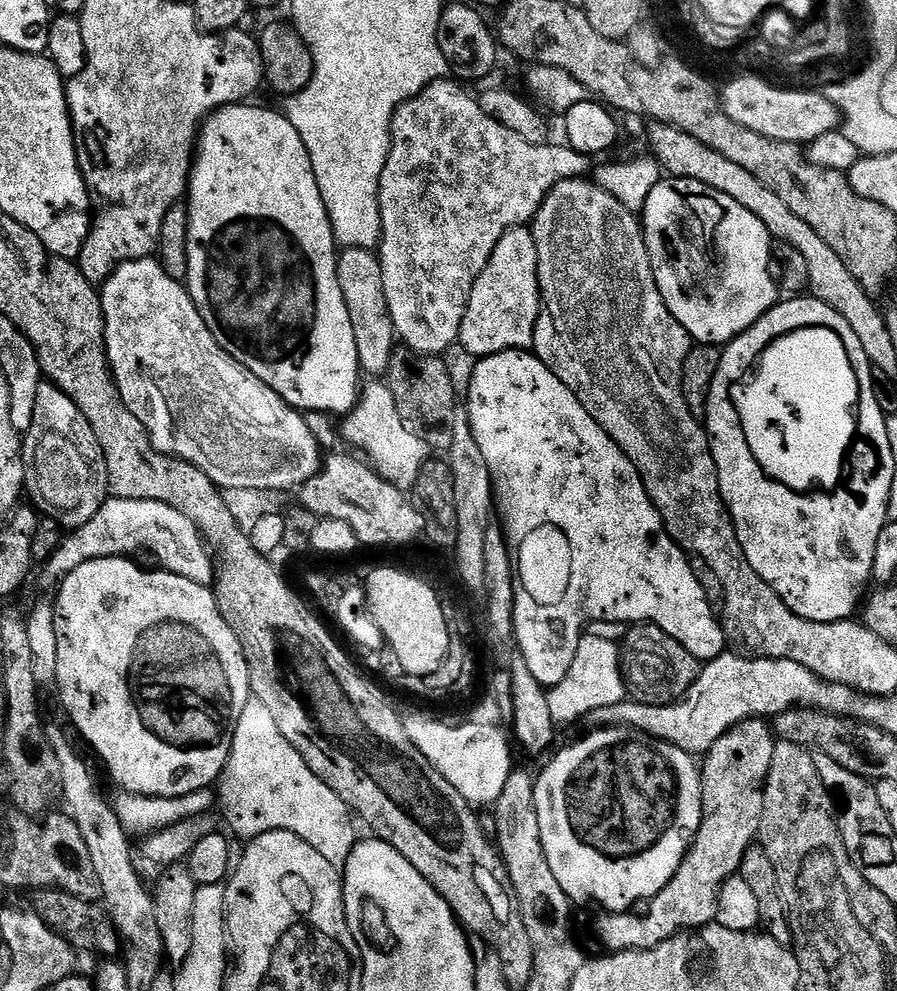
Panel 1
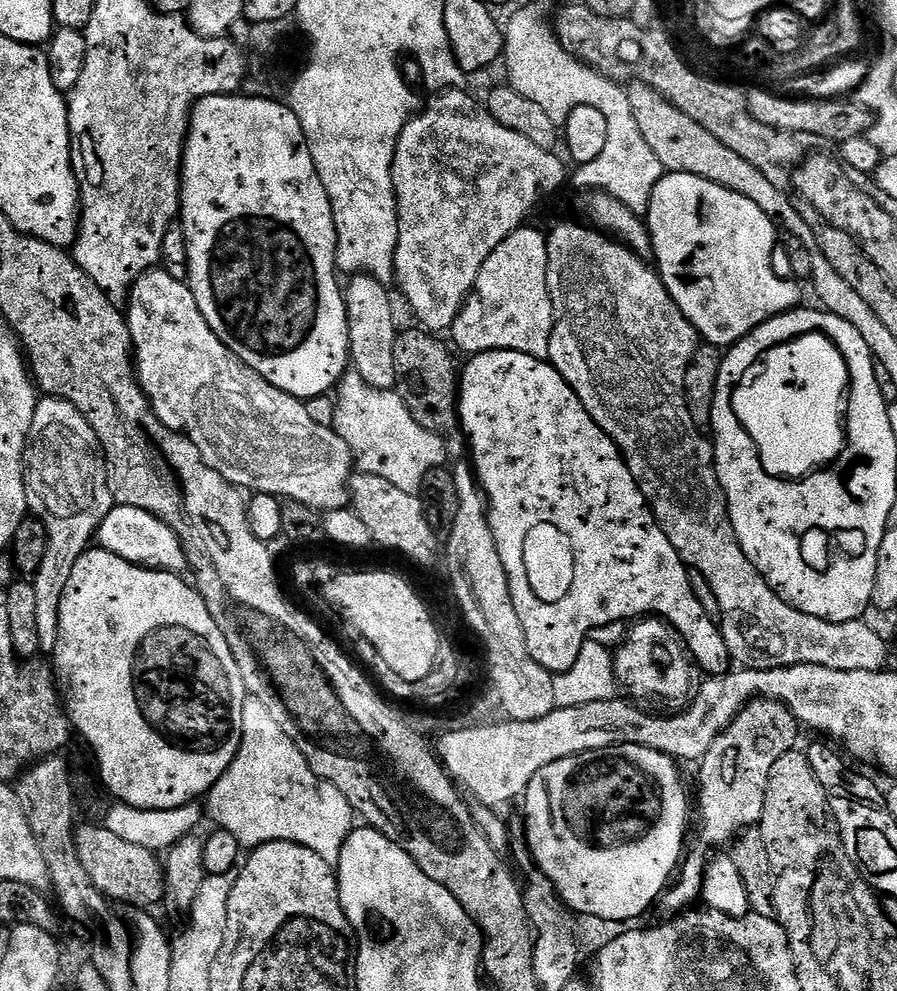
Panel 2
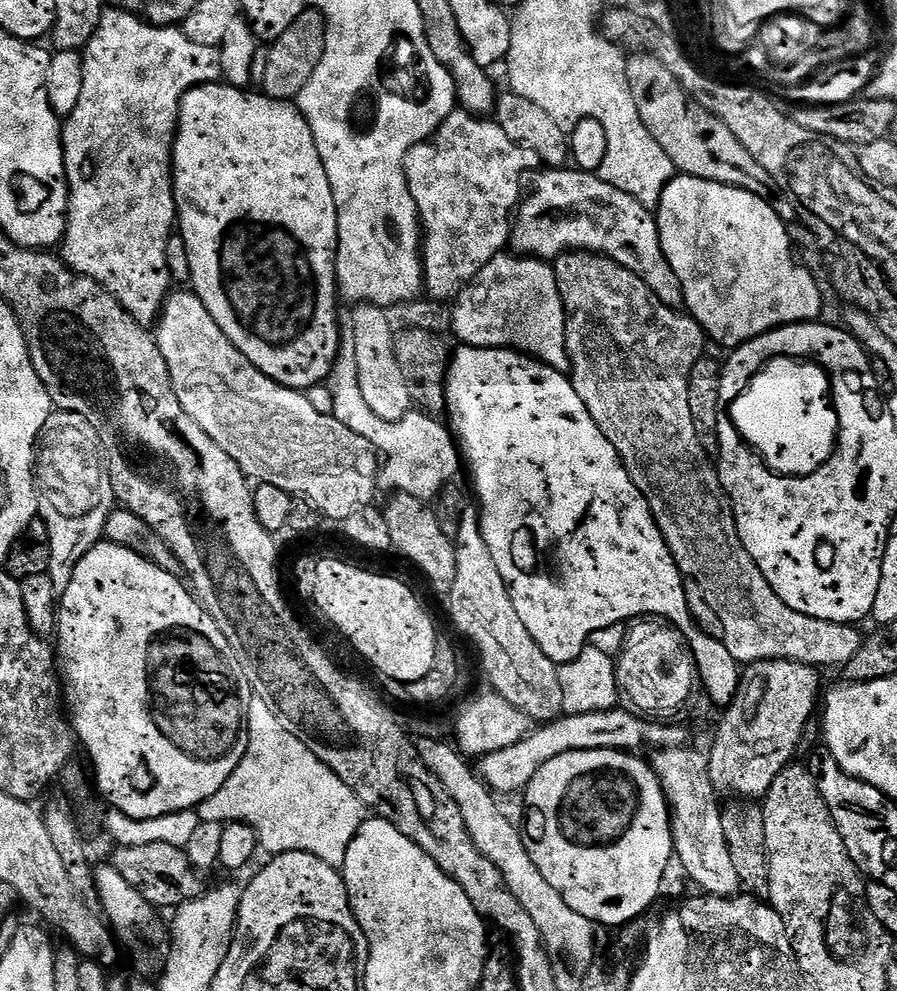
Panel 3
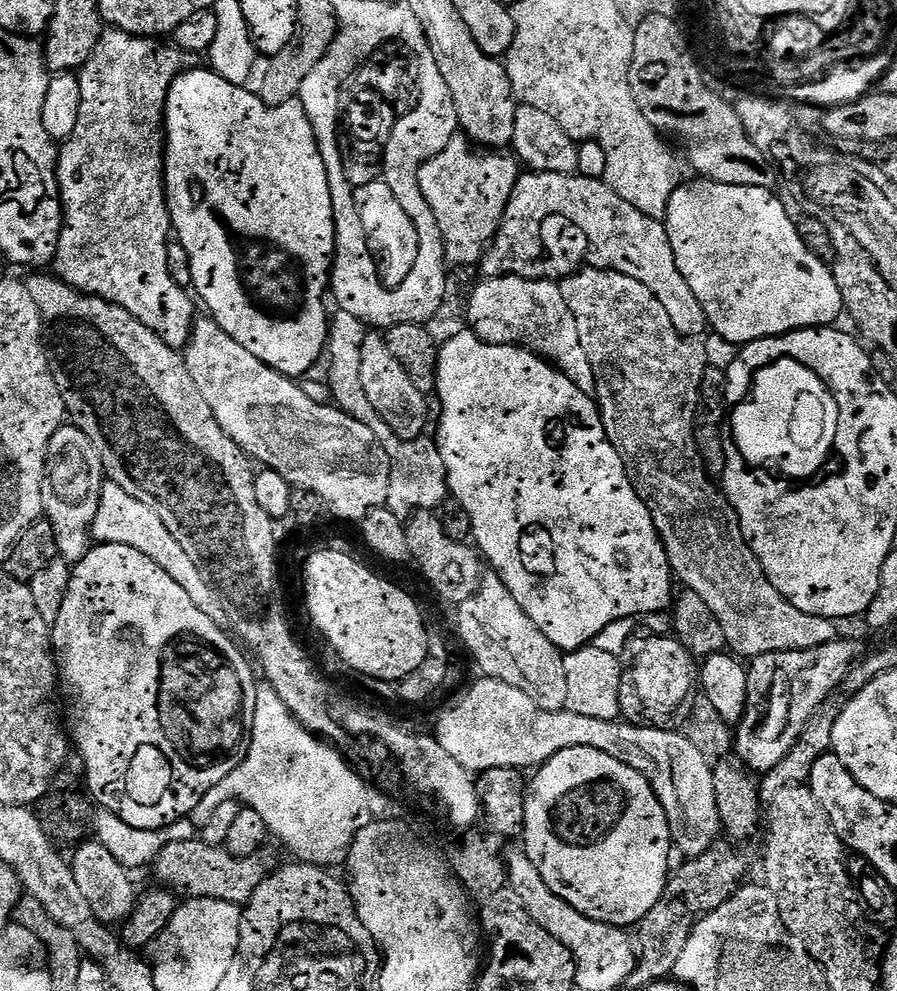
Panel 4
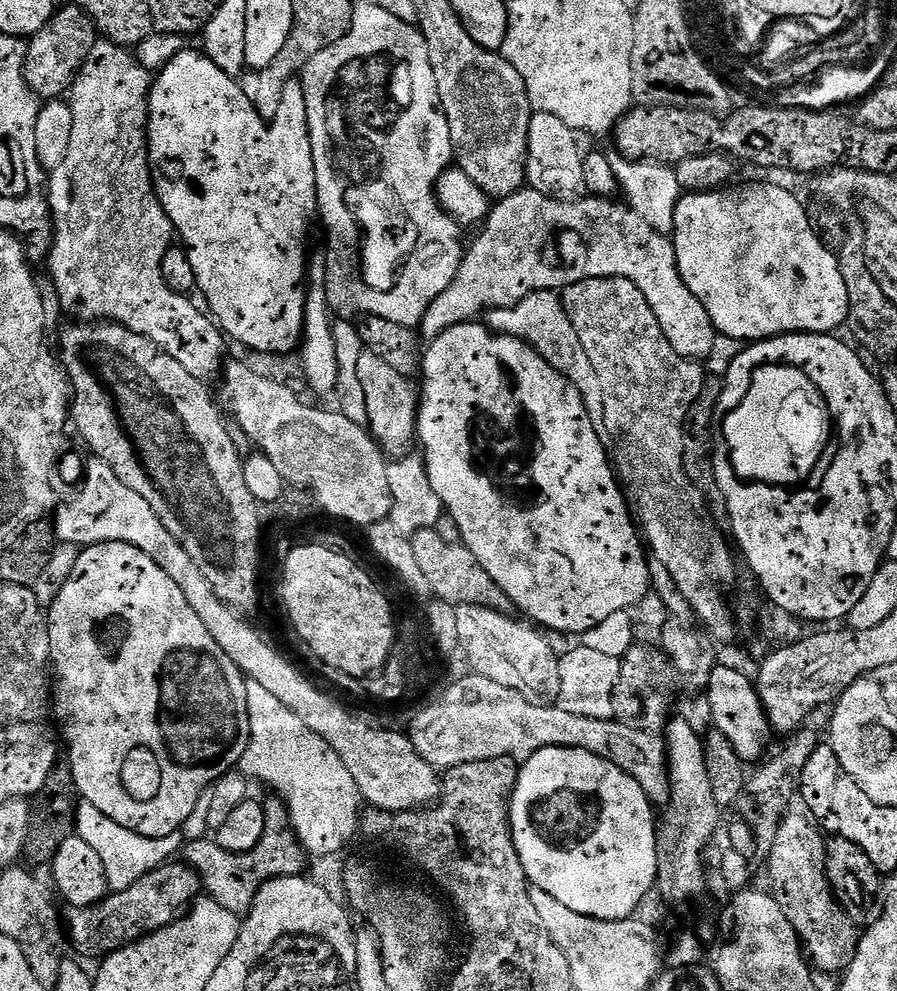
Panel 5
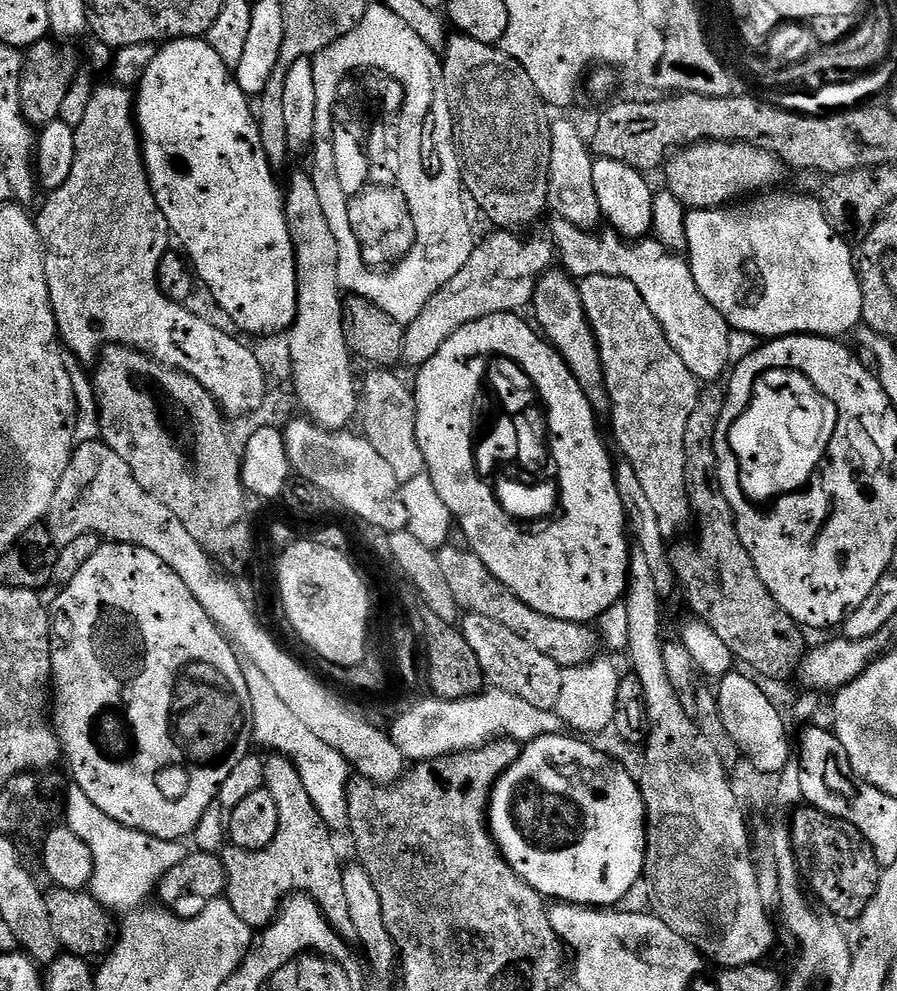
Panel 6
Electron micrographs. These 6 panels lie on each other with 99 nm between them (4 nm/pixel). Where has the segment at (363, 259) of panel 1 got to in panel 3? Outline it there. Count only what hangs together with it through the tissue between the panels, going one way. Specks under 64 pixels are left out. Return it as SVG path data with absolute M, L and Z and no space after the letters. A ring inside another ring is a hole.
M357 304L351 309L350 327L354 330L354 358L358 358L358 386L366 406L383 420L400 420L413 411L412 389L402 378L396 361L396 336L386 322L385 309Z

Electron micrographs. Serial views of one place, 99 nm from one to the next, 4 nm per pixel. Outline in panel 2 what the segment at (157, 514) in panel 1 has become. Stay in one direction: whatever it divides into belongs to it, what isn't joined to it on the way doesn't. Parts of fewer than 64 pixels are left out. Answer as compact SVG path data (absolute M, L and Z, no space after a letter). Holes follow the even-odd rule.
M125 504L113 506L110 514L106 514L106 518L100 523L100 529L96 531L94 540L104 551L131 564L137 564L139 568L151 568L153 572L174 572L177 574L189 571L188 559L178 534L174 534L174 530L170 530L170 526L166 526L166 522L162 522L159 516L150 514L146 510L138 510L134 506L126 506Z

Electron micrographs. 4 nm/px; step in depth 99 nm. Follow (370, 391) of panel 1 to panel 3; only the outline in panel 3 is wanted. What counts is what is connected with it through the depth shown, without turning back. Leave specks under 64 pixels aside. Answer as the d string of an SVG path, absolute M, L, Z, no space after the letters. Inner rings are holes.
M350 326L341 327L340 348L336 351L336 360L332 363L332 371L328 373L327 388L329 394L332 395L331 415L336 416L338 422L351 424L358 434L362 434L362 438L366 438L374 445L377 453L382 457L378 476L383 487L385 484L386 487L392 488L393 493L405 492L414 498L428 502L435 498L442 489L449 487L455 481L452 479L455 478L456 471L459 468L461 471L462 457L457 441L447 423L439 424L441 421L437 417L427 414L409 414L403 416L400 420L383 420L378 418L378 414L374 414L374 410L370 410L366 406L358 386L358 358L354 358L354 330Z

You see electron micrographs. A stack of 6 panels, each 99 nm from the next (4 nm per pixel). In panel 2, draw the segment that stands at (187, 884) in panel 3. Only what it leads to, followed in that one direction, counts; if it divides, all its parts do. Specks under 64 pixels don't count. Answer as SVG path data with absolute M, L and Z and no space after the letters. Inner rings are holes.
M88 824L85 828L77 827L74 832L78 862L82 862L82 870L90 874L90 882L98 888L103 896L113 902L121 900L124 904L137 904L144 910L147 904L156 904L165 899L168 881L164 875L161 857L155 856L148 846L134 846L132 842L122 842L118 834L114 834L107 826L95 828Z

